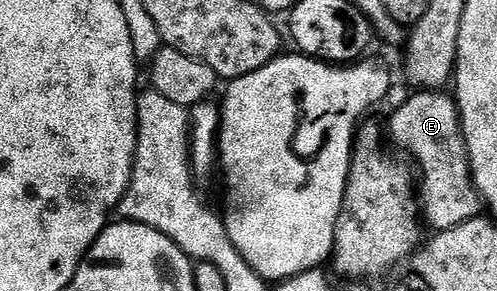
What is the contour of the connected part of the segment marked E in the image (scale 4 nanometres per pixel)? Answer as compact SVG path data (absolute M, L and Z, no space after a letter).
M414 91L411 94L391 115L388 133L394 136L395 143L416 166L425 224L429 228L431 225L434 231L451 229L471 221L480 213L480 198L470 174L470 160L462 135L462 121L458 117L458 103L446 91Z

